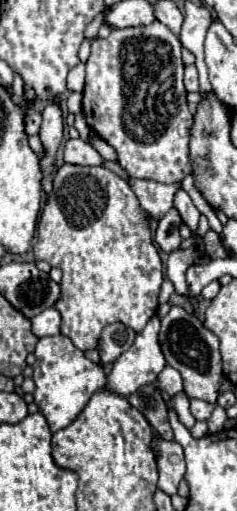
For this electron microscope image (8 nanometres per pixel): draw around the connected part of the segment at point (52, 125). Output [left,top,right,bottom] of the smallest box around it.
[39,105,63,193]

